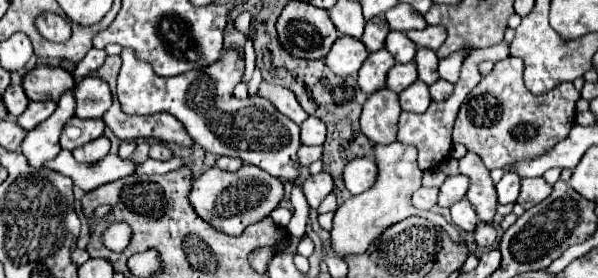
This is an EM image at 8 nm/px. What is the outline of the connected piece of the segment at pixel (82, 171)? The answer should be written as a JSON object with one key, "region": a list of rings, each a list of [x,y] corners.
{"region":[[[60,151],[56,159],[46,163],[46,167],[70,177],[74,185],[80,187],[84,193],[90,193],[100,185],[118,181],[126,175],[132,175],[136,169],[132,161],[120,159],[118,155],[112,153],[108,153],[98,163],[78,163],[70,151]]]}

